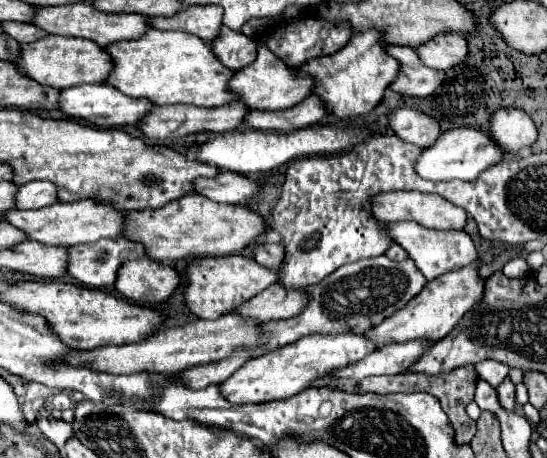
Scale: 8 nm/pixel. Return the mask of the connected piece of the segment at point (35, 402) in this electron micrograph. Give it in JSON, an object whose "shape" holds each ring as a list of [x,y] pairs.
{"shape":[[[35,382],[29,383],[25,395],[25,402],[27,403],[24,403],[24,406],[26,408],[22,409],[27,422],[31,423],[31,425],[35,424],[37,413],[39,409],[42,408],[47,398],[51,395],[57,395],[59,393],[67,393],[68,397],[70,397],[72,401],[72,405],[74,406],[73,408],[76,407],[77,403],[72,399],[73,391],[50,388],[43,384]]]}

